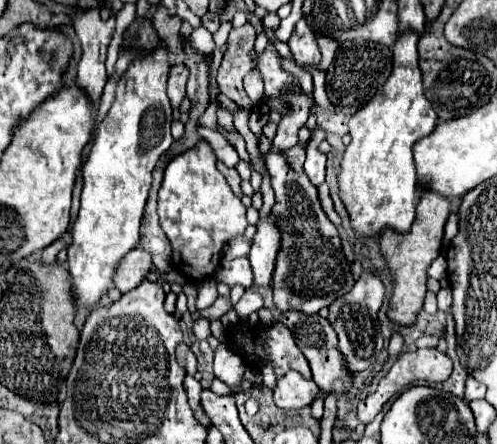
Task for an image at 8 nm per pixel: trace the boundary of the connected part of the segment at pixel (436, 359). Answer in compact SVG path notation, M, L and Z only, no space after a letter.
M417 348L417 350L411 350L411 352L403 352L403 354L395 360L395 364L391 366L391 370L379 380L377 390L375 390L373 394L369 394L365 400L359 402L359 412L357 412L359 420L361 420L363 424L371 422L371 420L377 416L377 412L381 410L381 406L383 406L391 396L395 396L395 394L399 394L403 388L407 388L409 384L413 384L413 382L417 382L417 380L443 382L443 380L447 380L447 378L451 376L451 370L453 370L451 358L449 358L445 352L437 350L437 348Z

